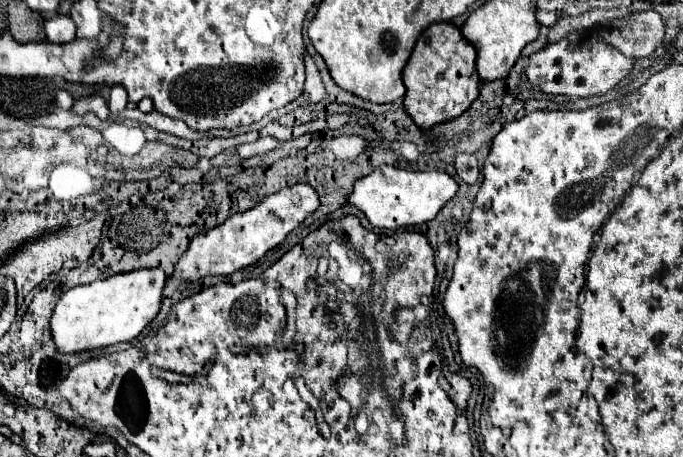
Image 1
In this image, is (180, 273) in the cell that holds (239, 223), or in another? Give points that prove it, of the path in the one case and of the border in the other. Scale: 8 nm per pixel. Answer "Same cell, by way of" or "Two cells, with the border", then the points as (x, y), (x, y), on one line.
Same cell, by way of (227, 238), (210, 250)

